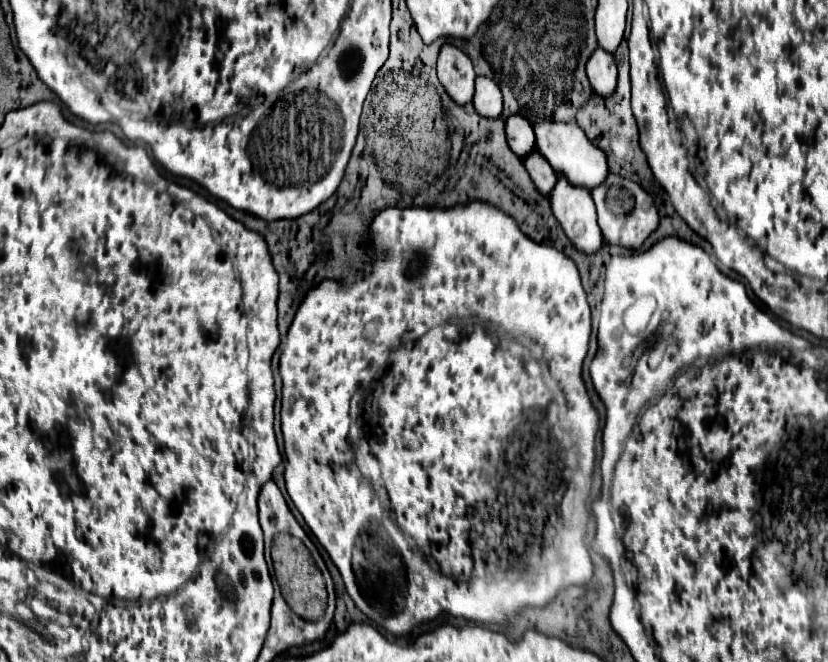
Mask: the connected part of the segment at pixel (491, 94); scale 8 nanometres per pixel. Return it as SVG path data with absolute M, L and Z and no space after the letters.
M477 78L473 106L483 118L499 118L503 112L503 94L491 78Z

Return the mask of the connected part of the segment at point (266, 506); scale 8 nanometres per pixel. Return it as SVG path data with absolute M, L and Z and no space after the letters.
M269 480L259 496L259 522L265 532L267 546L271 546L275 534L291 534L301 538L305 544L311 544L305 530L299 526L295 516L291 514L281 490L273 480Z

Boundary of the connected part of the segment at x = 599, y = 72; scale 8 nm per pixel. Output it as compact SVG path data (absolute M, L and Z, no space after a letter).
M597 48L587 62L587 76L595 94L609 96L617 88L617 66L609 52Z

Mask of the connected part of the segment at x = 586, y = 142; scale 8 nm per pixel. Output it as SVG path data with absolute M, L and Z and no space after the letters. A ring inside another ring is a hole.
M541 122L535 124L535 136L537 136L537 150L547 158L547 162L553 166L557 174L565 174L573 186L585 186L591 190L593 186L599 186L609 176L609 164L607 154L595 146L585 132L575 122Z

